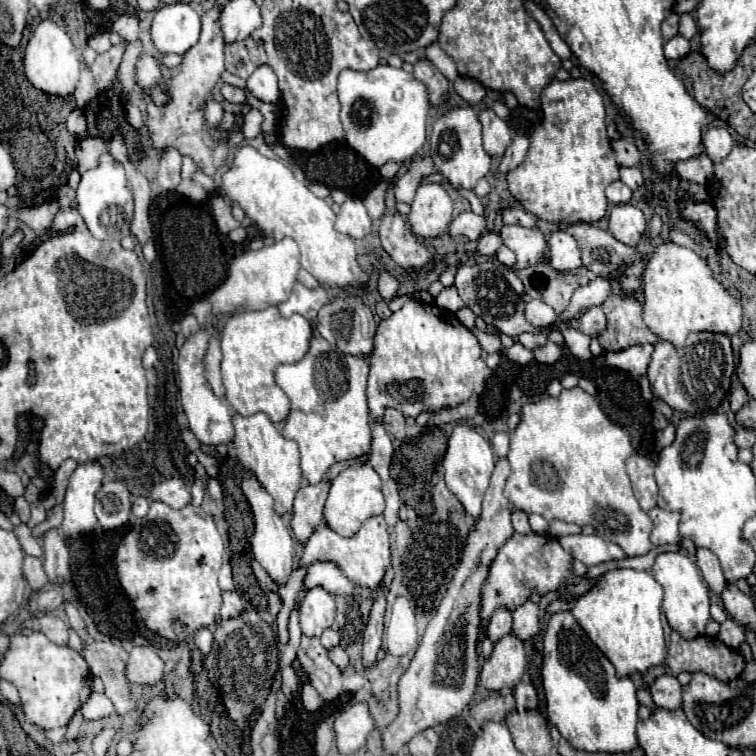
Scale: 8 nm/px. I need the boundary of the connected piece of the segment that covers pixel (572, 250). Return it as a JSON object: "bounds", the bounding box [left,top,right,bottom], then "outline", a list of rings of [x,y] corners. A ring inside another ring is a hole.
{"bounds":[548,230,582,270],"outline":[[[558,230],[548,238],[548,248],[550,248],[550,266],[556,270],[574,270],[582,266],[580,260],[580,246],[578,240],[574,240],[572,234]]]}

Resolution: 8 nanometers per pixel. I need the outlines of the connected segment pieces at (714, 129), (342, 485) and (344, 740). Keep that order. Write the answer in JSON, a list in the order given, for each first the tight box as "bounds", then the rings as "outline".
[{"bounds":[704,126,734,162],"outline":[[[710,126],[704,132],[704,148],[712,162],[722,162],[734,146],[734,138],[726,126]]]},{"bounds":[324,464,384,536],"outline":[[[354,464],[342,470],[330,486],[330,494],[324,508],[324,522],[340,536],[354,536],[364,520],[384,512],[384,496],[380,476],[370,464]]]},{"bounds":[334,702,376,754],"outline":[[[356,702],[350,708],[346,708],[334,722],[336,745],[339,752],[348,754],[348,751],[356,751],[366,742],[368,734],[374,728],[376,728],[376,722],[366,702]]]}]

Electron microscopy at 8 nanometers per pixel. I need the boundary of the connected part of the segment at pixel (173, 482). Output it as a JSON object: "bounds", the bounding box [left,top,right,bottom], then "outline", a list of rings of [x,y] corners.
{"bounds":[150,478,192,508],"outline":[[[168,478],[162,484],[156,484],[150,496],[152,500],[162,500],[172,508],[184,508],[186,504],[192,502],[190,490],[182,478]]]}

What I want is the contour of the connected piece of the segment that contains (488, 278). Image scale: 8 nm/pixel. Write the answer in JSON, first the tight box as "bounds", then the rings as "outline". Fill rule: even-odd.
{"bounds":[456,260,534,338],"outline":[[[486,260],[480,264],[464,264],[456,270],[456,290],[464,304],[480,316],[486,324],[492,324],[498,332],[518,338],[524,332],[534,332],[534,326],[524,318],[524,286],[512,268],[498,260]]]}

